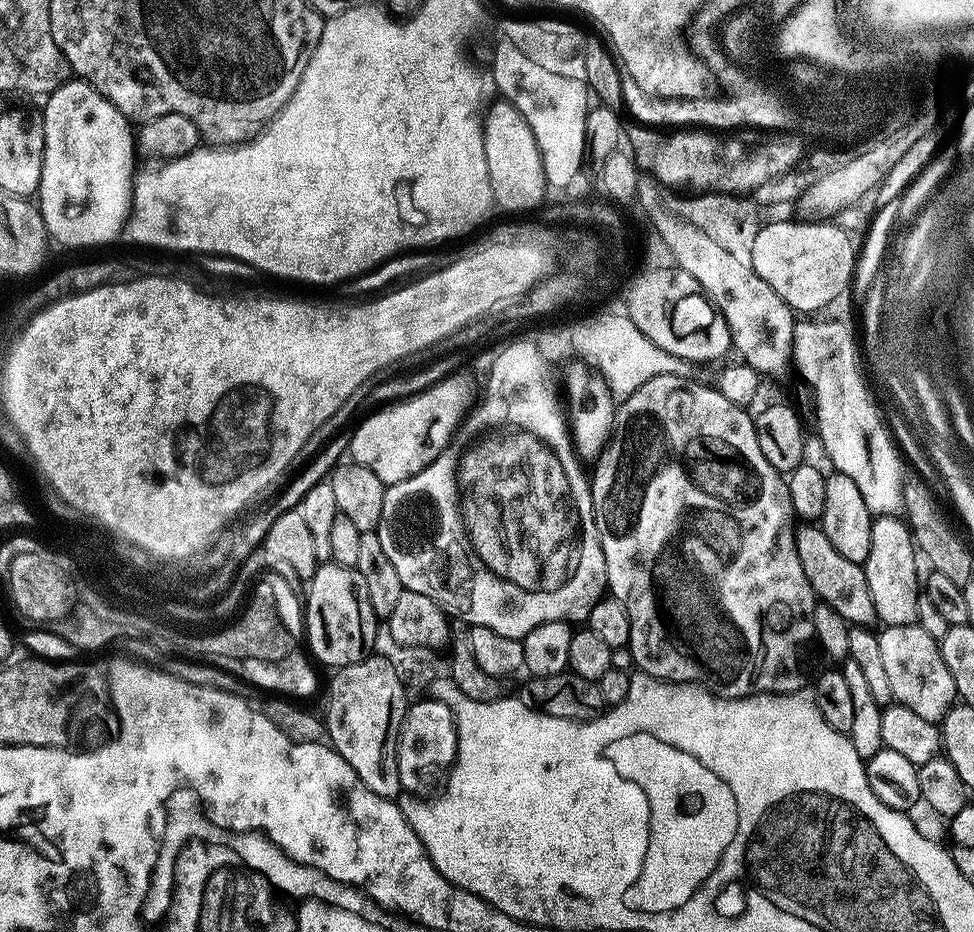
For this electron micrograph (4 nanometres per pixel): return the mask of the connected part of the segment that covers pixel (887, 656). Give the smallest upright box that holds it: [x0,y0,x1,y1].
[878,623,957,720]

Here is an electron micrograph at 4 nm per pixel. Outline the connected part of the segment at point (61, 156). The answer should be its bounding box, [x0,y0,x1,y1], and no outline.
[38,78,138,248]

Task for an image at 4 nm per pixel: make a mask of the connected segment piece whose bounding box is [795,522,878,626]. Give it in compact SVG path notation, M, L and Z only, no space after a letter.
M804 522L795 529L795 533L798 562L802 562L802 570L817 597L822 598L823 603L834 610L838 610L838 614L842 614L842 618L849 623L858 626L872 626L872 623L877 623L876 607L863 567L850 562L850 558L842 558L842 554L834 548L834 542L826 538L823 527Z

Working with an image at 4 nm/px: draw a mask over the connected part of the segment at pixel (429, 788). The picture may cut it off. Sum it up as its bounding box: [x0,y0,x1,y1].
[396,699,458,798]

